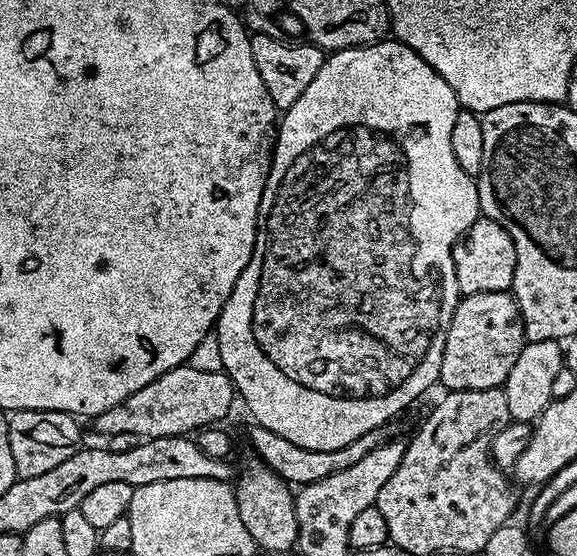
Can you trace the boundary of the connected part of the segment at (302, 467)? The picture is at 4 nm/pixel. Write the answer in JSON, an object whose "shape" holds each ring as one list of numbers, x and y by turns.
{"shape":[[252,424,248,430,248,438,255,450,253,452,271,471,276,473,281,479,292,486,301,486,306,483,313,483,314,480,325,479,326,476,332,476,336,472,340,472,345,468,350,468,353,464,358,464,363,456,380,447,382,443,389,439,390,434,387,427,372,429,370,432,364,433,358,440,352,441,348,445,344,445,340,449,334,450,310,450,302,448,300,445,292,444,285,437,278,436,276,432,259,424]]}

